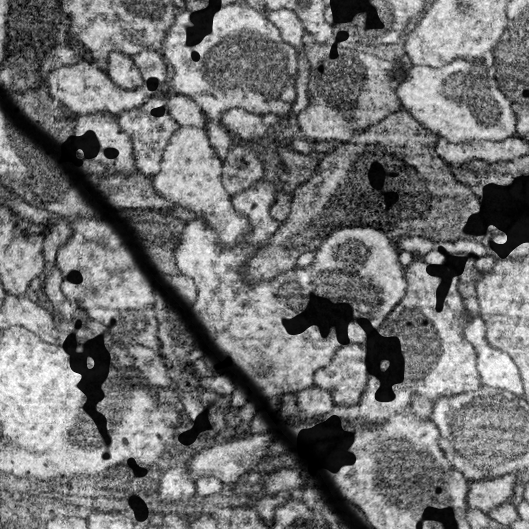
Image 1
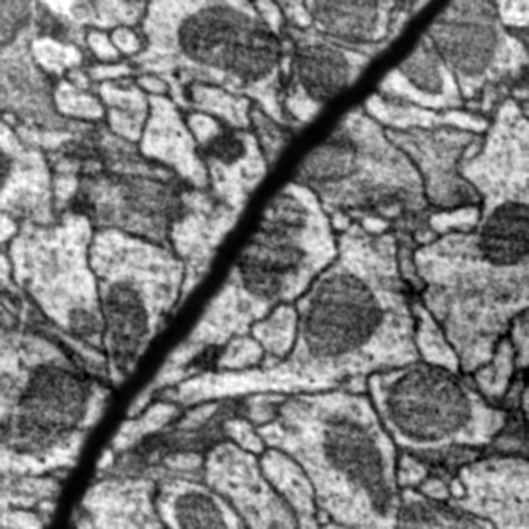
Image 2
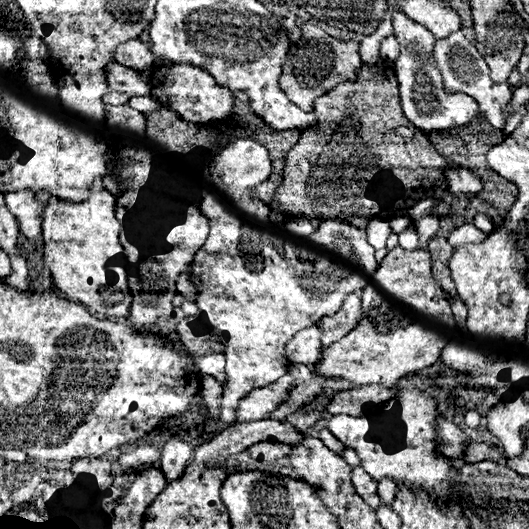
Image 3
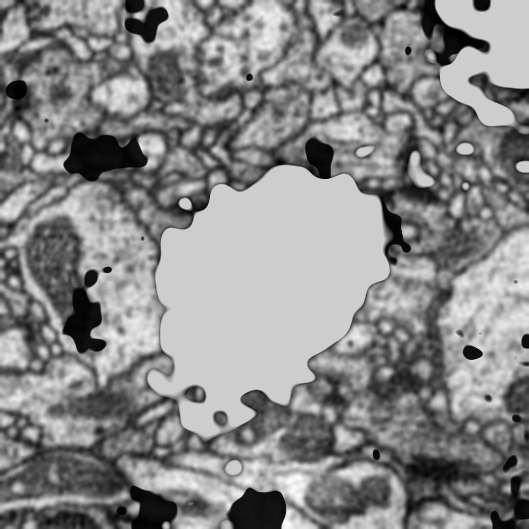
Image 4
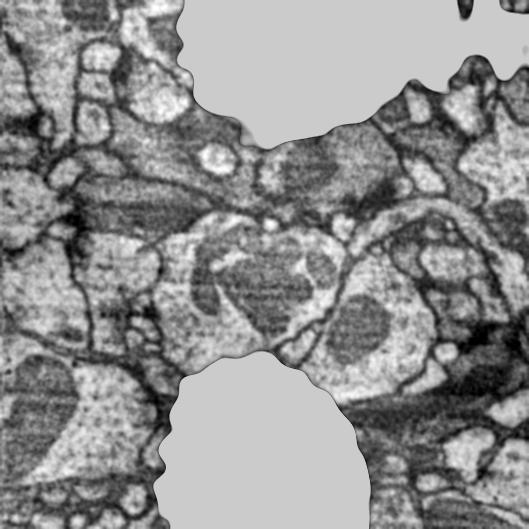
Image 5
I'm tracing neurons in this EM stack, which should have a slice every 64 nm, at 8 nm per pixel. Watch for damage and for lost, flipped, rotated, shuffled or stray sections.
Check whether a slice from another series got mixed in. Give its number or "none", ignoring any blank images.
4

